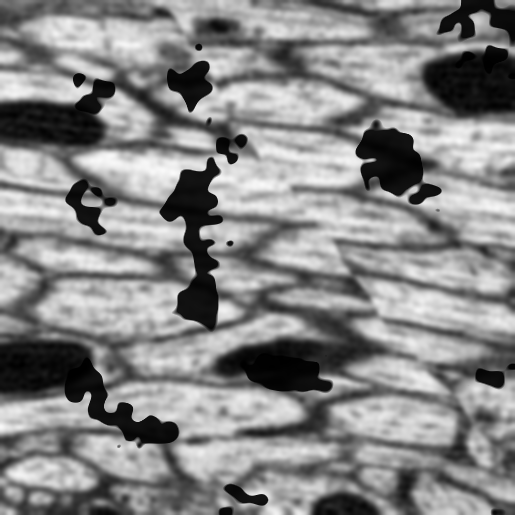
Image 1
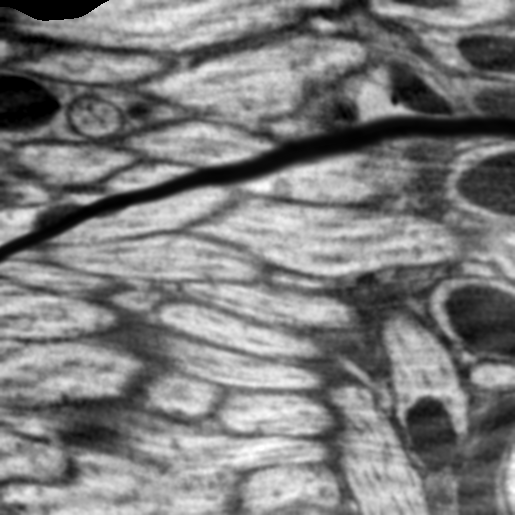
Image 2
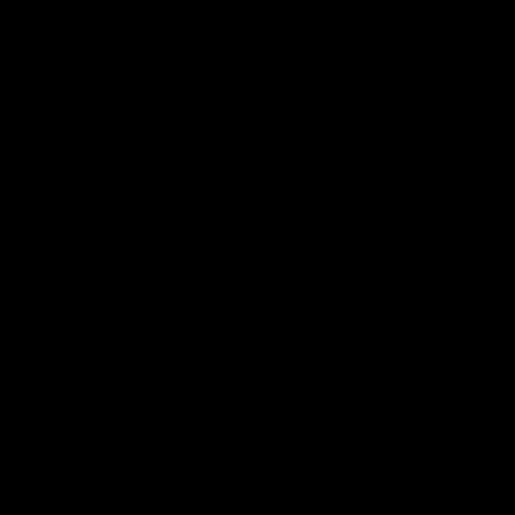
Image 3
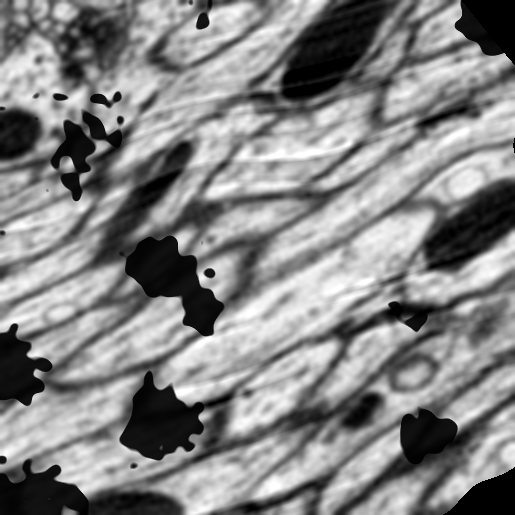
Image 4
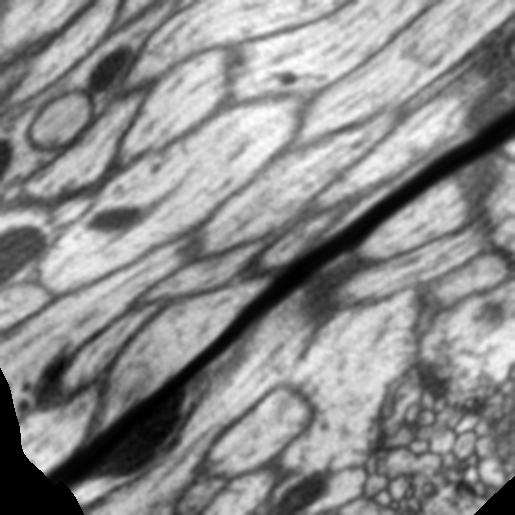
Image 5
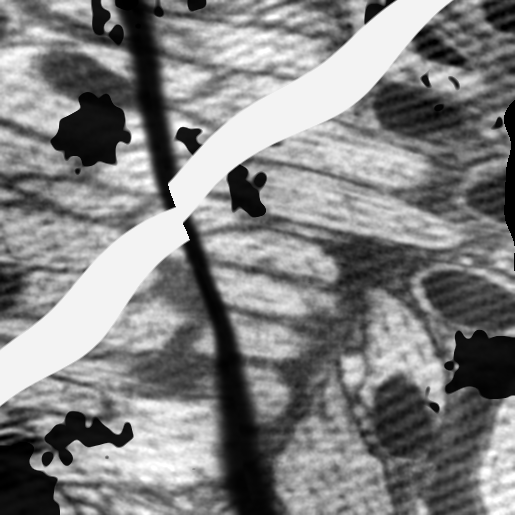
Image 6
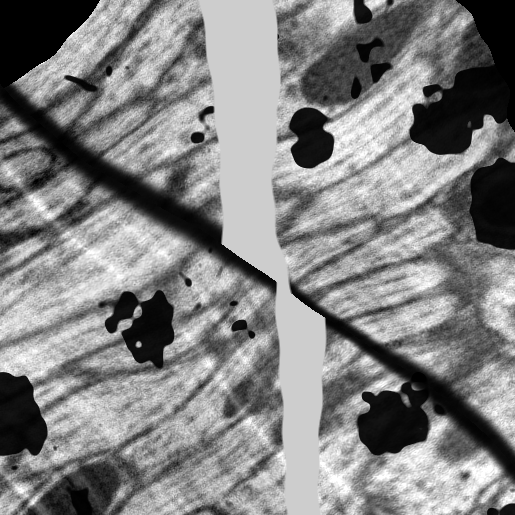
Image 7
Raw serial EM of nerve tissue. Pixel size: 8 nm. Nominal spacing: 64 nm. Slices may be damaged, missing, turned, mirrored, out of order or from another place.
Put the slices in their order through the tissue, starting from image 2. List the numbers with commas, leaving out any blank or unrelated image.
2, 6, 5, 7, 4, 1

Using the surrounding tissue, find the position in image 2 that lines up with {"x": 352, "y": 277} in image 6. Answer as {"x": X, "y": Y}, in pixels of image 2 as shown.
{"x": 377, "y": 322}

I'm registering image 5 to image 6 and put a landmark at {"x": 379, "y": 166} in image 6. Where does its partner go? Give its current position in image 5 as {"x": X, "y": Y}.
{"x": 391, "y": 9}

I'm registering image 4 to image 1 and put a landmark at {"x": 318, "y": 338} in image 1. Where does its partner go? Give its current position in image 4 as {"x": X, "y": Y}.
{"x": 121, "y": 247}

